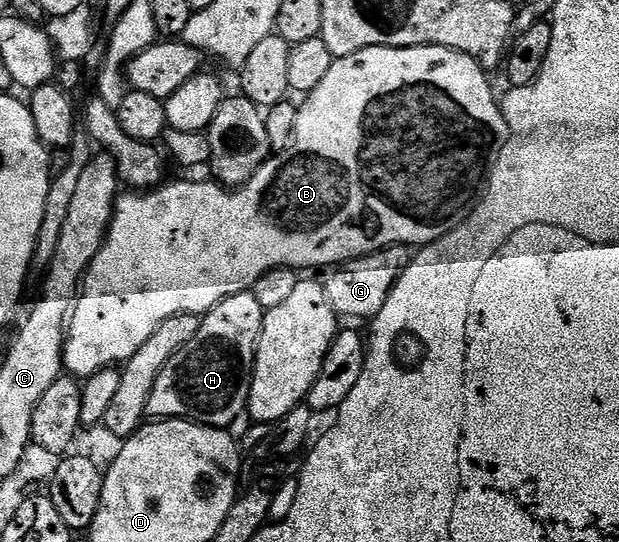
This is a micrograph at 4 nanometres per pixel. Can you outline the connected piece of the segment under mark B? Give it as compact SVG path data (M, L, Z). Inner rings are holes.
M366 47L354 55L333 60L326 79L322 79L322 83L318 83L318 87L314 87L314 91L303 98L304 106L301 104L297 108L292 140L288 142L287 148L269 156L244 186L231 189L211 180L169 180L157 185L155 189L128 191L117 196L116 205L112 208L112 221L108 224L108 233L84 275L76 303L72 307L72 315L68 318L64 334L64 369L76 379L87 379L101 373L103 369L123 366L124 362L130 359L130 355L134 355L134 351L138 351L138 347L142 347L142 343L146 343L146 339L150 339L150 335L154 335L154 331L158 331L158 327L166 319L183 313L206 314L227 297L249 292L253 283L271 269L286 267L305 271L304 269L320 269L323 265L339 267L355 261L358 257L369 257L379 249L388 249L392 245L430 245L439 237L445 237L450 231L454 231L476 208L478 198L485 192L488 179L492 176L492 167L502 147L508 142L509 118L498 97L492 94L488 77L489 74L478 62L470 59L470 55L446 47Z

